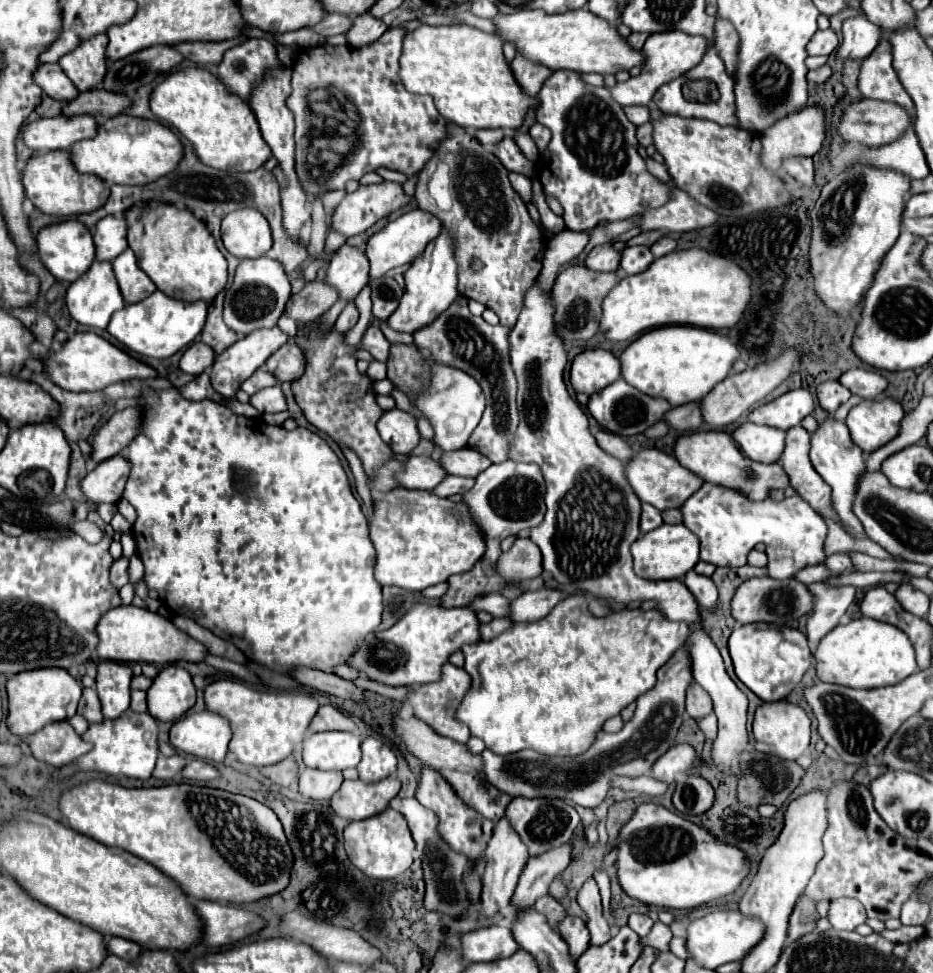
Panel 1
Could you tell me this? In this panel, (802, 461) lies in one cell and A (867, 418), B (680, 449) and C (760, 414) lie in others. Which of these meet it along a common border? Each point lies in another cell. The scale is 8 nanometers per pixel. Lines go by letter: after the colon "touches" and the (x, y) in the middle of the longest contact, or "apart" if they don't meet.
A: apart
B: touches (784, 471)
C: touches (792, 427)

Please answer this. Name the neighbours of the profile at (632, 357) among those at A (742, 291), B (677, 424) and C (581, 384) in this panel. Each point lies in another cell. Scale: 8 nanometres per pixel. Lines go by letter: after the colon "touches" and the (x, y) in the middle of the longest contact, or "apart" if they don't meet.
A: touches (676, 324)
B: touches (685, 403)
C: touches (620, 366)

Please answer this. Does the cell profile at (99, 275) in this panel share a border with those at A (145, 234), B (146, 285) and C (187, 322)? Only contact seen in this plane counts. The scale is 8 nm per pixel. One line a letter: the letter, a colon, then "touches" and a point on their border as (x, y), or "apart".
A: apart
B: touches (117, 283)
C: touches (112, 316)

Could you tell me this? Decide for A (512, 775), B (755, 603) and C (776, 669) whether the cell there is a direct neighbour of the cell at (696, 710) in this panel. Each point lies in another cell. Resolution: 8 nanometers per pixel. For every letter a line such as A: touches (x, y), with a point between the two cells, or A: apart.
A: touches (685, 699)
B: apart
C: apart

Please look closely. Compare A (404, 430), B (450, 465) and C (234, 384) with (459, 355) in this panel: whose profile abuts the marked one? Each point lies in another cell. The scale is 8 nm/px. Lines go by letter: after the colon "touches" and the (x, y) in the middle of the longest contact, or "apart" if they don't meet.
A: apart
B: touches (481, 453)
C: apart

